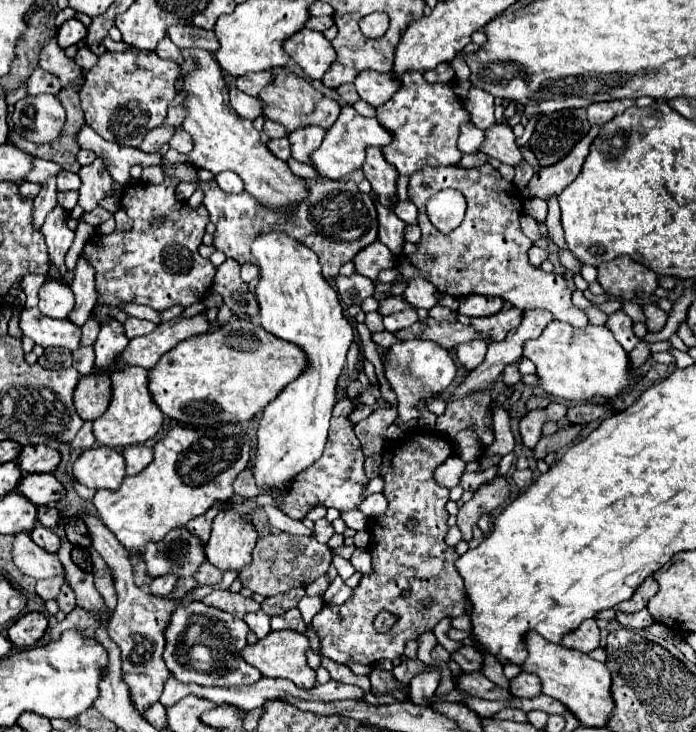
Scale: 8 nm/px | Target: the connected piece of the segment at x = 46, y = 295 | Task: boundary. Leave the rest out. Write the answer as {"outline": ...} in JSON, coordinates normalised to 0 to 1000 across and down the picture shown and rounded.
{"outline":[[[68,383],[56,396],[56,423],[70,434],[96,434],[105,423],[105,399],[96,388]]]}

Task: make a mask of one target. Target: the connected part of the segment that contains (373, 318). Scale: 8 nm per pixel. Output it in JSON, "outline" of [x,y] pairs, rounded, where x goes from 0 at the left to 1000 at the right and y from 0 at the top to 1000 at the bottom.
{"outline":[[[545,426],[524,429],[524,443],[527,443],[530,454],[550,454],[550,432]]]}

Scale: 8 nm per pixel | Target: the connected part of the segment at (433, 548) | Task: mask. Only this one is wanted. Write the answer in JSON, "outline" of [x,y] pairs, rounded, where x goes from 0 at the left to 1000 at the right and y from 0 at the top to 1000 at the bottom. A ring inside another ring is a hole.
{"outline":[[[602,587],[591,596],[579,596],[570,604],[562,604],[556,615],[547,620],[547,642],[545,650],[550,653],[550,678],[556,680],[559,691],[550,705],[530,708],[530,757],[536,762],[536,779],[530,784],[522,784],[513,803],[507,803],[507,814],[490,825],[490,828],[464,828],[458,839],[450,844],[450,858],[461,874],[461,896],[476,899],[478,904],[499,907],[499,904],[516,904],[516,907],[539,907],[545,902],[570,902],[579,893],[585,874],[599,874],[602,866],[619,863],[625,852],[642,842],[662,842],[668,836],[668,806],[665,806],[665,790],[654,779],[654,765],[659,762],[654,749],[645,749],[639,743],[642,730],[642,697],[639,689],[645,683],[645,667],[631,664],[622,653],[622,645],[628,637],[634,637],[645,623],[651,620],[651,607],[642,604],[636,596],[614,587]],[[611,817],[619,817],[622,825],[616,831],[608,831],[605,822]],[[553,831],[570,842],[570,850],[565,852],[559,866],[545,866],[536,858],[539,842]]]}

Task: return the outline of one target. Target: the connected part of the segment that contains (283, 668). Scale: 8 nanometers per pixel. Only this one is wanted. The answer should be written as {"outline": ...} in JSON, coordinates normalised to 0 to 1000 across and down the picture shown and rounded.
{"outline":[[[401,861],[401,863],[386,863],[381,872],[369,874],[366,880],[355,880],[346,888],[346,899],[355,907],[366,910],[384,926],[409,926],[409,929],[418,929],[424,937],[447,940],[453,937],[453,918],[441,910],[441,899],[438,899],[441,885],[444,885],[444,877],[435,866],[418,863],[418,861]]]}

